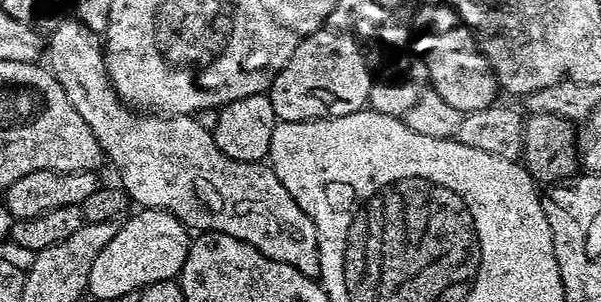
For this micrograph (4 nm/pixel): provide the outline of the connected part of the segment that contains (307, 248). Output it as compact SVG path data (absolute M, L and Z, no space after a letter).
M70 16L67 22L62 22L54 31L51 32L50 38L48 34L48 58L50 54L50 62L48 61L48 69L54 75L55 80L60 84L60 88L64 88L64 96L68 96L68 100L72 100L72 108L76 108L76 112L80 112L84 124L88 124L88 128L92 128L92 136L96 136L96 140L100 144L103 155L114 165L114 170L118 173L117 181L126 192L126 197L131 203L139 202L139 207L147 210L167 210L172 216L176 216L191 231L205 232L207 230L215 230L224 236L236 236L236 240L244 240L244 244L252 244L252 248L256 248L260 252L264 252L264 256L268 256L272 260L280 260L284 264L288 264L292 268L296 268L300 272L304 272L304 276L309 278L318 278L318 233L312 224L312 220L304 211L298 207L296 200L292 200L292 196L288 192L288 188L284 188L284 184L280 184L280 180L276 176L276 172L269 164L262 162L237 162L228 156L224 156L224 152L220 152L220 148L216 148L216 140L213 133L209 129L206 130L198 123L197 117L189 114L172 114L169 116L159 116L157 114L147 113L145 116L139 116L131 107L119 98L114 86L110 82L110 77L106 71L106 55L104 53L104 42L100 37L99 31L90 30L78 21L77 17Z

